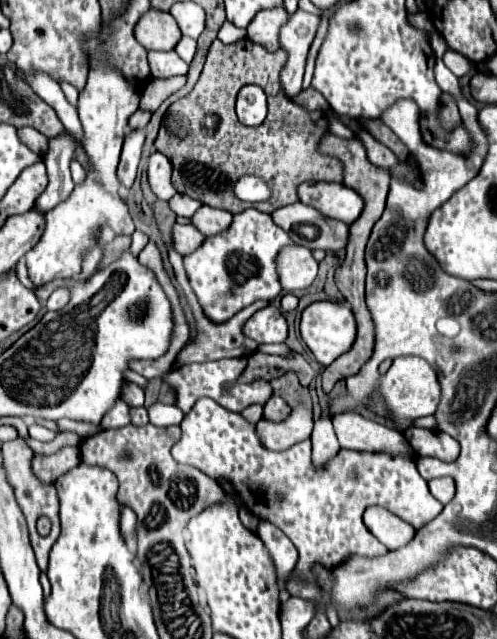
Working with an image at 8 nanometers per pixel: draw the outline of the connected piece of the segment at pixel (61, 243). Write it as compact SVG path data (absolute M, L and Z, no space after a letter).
M96 56L88 74L88 84L80 92L78 116L84 126L84 150L94 166L92 172L86 172L86 180L74 188L70 198L58 204L54 210L46 212L46 228L40 242L26 252L28 276L34 288L56 280L56 278L74 278L80 274L82 254L92 244L92 232L96 228L110 226L114 234L132 234L134 224L128 216L128 208L118 194L120 182L116 178L116 166L122 150L122 142L128 130L128 118L138 110L140 92L126 80L118 68L108 60Z

